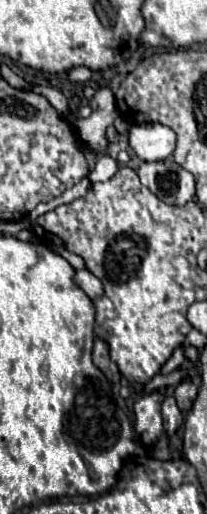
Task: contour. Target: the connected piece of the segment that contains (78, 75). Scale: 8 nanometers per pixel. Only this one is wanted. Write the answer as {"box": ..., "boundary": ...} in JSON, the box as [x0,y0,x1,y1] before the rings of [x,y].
{"box":[68,67,93,83],"boundary":[[[77,67],[68,72],[68,79],[73,82],[86,83],[93,75],[93,72],[87,67]]]}

